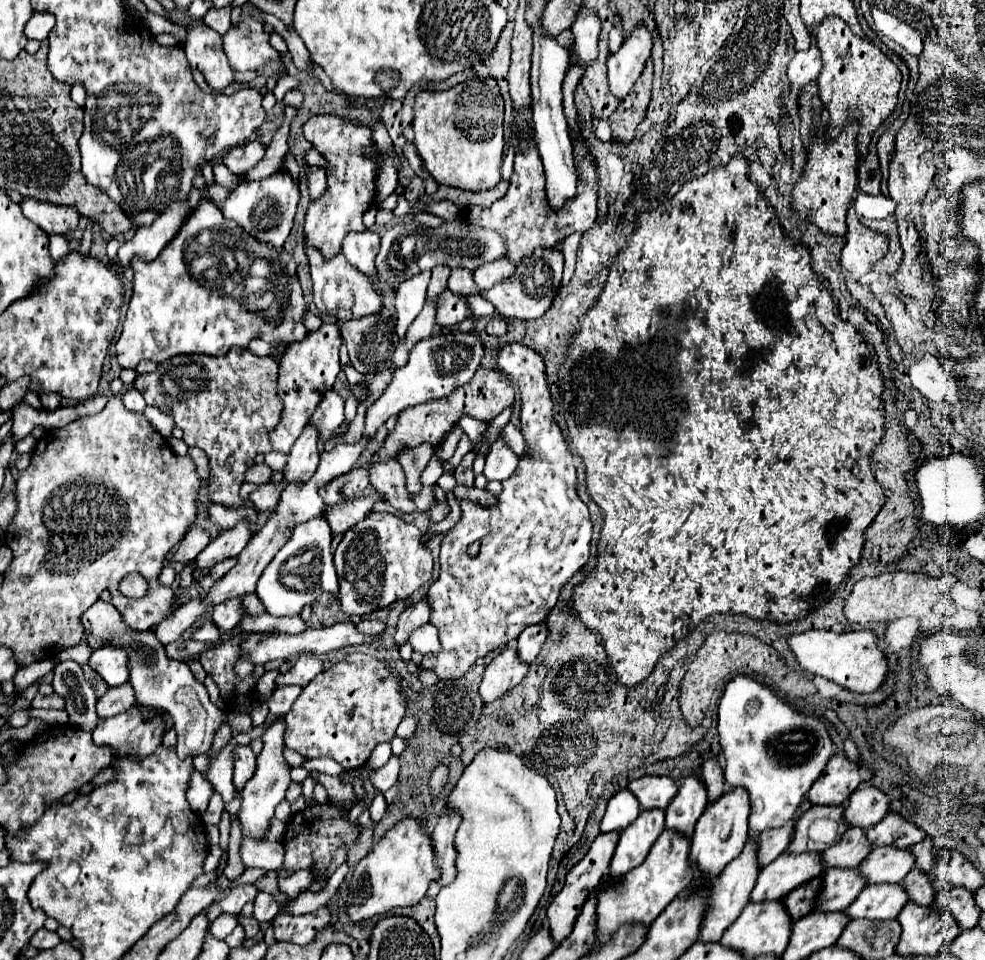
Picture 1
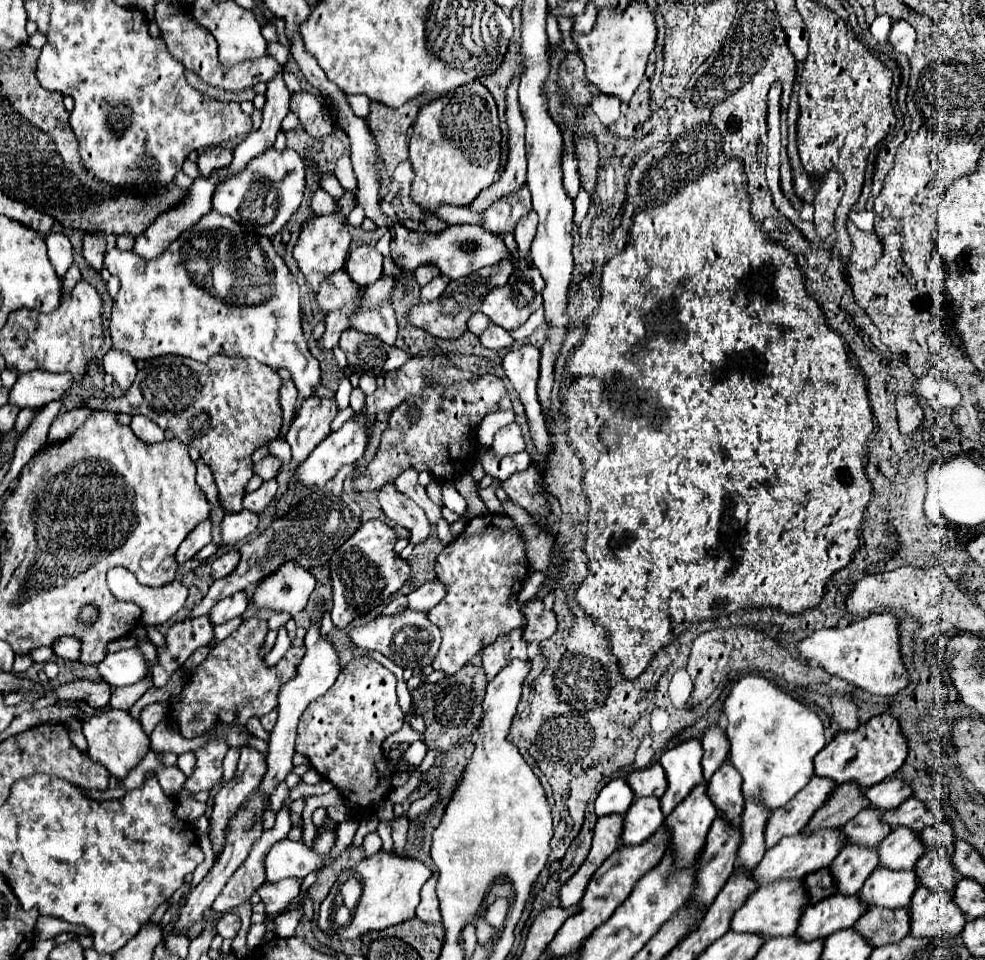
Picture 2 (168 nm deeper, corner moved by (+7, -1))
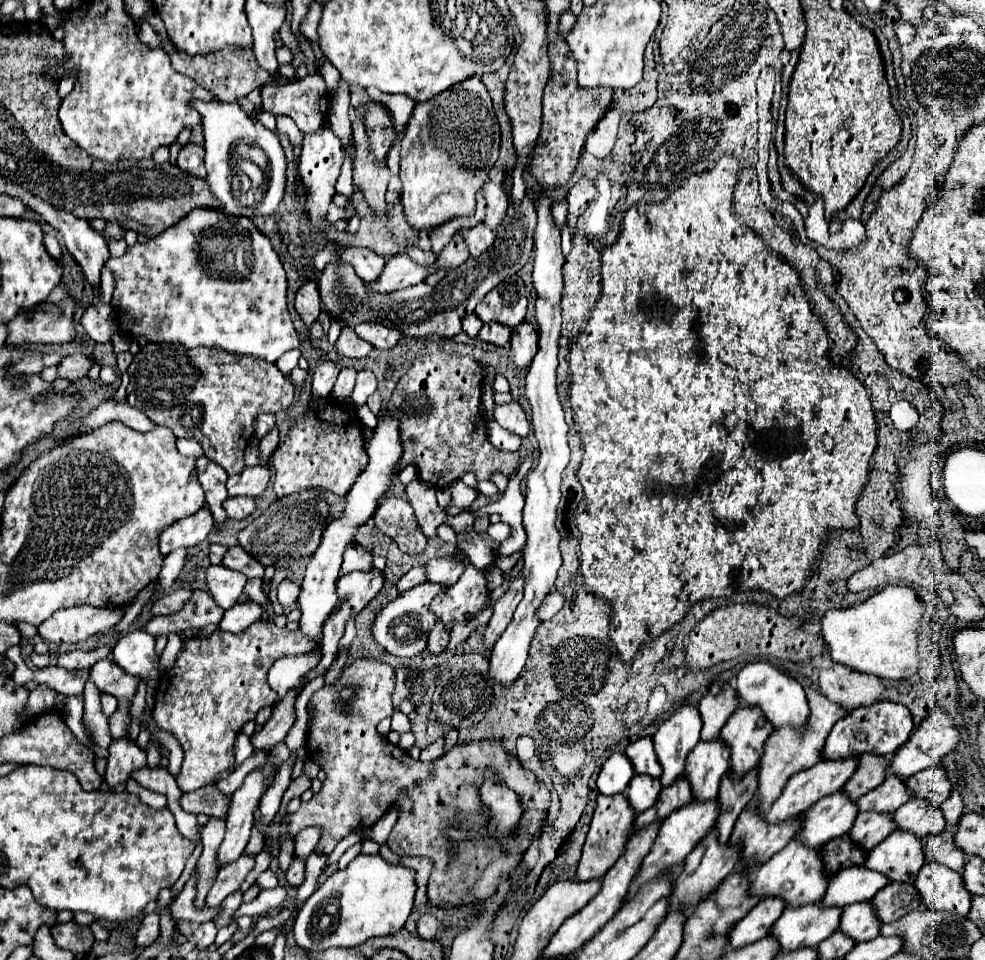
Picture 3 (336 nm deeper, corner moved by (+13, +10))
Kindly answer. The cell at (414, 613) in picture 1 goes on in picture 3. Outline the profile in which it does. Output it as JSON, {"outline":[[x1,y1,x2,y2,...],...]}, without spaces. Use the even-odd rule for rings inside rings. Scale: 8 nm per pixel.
{"outline":[[443,556,427,562,427,578,429,582,439,582,439,584,455,584,457,576,461,576,461,564,453,560,453,556]]}

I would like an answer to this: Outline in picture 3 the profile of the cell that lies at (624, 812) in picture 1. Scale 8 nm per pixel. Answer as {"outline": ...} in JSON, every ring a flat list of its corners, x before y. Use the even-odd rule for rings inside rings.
{"outline":[[615,752,605,760,597,778,597,788,601,794,613,796,623,792,633,776,635,772,633,772,633,764,629,764,629,756]]}

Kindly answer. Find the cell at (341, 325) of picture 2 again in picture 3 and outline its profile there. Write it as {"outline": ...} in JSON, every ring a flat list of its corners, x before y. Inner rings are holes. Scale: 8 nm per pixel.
{"outline":[[395,254,387,262,381,278,373,284,367,284,367,288,373,292,385,292,387,294,387,292,403,290,407,286,425,282,427,276,433,272,437,272,437,264,421,266,415,260,411,260,407,254]]}

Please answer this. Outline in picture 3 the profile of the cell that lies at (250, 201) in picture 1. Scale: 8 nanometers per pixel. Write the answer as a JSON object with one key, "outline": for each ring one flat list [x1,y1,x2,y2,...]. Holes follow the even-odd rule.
{"outline":[[195,100,193,108,201,114,205,138,207,184,221,202,223,212,231,216,267,216,273,214,285,192,285,152,279,138,253,122,237,102,203,102]]}

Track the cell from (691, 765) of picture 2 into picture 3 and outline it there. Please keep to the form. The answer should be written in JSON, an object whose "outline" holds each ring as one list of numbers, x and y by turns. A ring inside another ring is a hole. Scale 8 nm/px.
{"outline":[[683,704,679,706,655,732,655,752,663,766,661,784,669,786,685,770,687,754,695,748,701,734,701,714,697,706]]}

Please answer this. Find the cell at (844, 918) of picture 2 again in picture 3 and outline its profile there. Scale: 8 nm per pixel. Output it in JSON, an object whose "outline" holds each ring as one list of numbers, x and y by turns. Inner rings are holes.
{"outline":[[853,866,837,872,831,878,825,898,821,900,825,906,839,906,845,908,853,902,871,900,883,886,887,884,885,876,873,872,865,866]]}

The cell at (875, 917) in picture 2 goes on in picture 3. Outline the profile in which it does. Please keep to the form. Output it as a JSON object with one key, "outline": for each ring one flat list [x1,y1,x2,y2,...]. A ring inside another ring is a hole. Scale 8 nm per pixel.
{"outline":[[889,882,885,888,881,888,875,898,871,900,877,916,883,922,893,922,905,916,907,912,913,912,921,906,921,894,913,884,893,884]]}

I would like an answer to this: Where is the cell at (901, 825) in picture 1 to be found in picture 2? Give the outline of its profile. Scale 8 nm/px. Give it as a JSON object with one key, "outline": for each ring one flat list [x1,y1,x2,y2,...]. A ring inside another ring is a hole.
{"outline":[[909,797,907,801,903,801,899,807,891,809,891,811,883,811,881,821,887,823,891,829,895,827,911,827,911,831,923,831,925,827,935,825,941,819,941,811,939,813,927,813,923,803],[937,815,937,817,935,817]]}

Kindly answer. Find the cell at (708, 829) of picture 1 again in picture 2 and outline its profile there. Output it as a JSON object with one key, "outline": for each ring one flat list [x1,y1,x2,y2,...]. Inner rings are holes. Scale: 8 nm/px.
{"outline":[[723,763,723,767,711,777,707,785,707,795,725,823,739,821,739,815,743,813,741,775,739,771,735,771,735,767,731,767,731,763]]}

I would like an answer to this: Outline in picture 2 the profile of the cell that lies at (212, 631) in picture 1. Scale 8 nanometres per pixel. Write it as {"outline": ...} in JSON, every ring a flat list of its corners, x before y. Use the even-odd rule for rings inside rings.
{"outline":[[207,615,195,617,195,619,185,619,175,623,167,635,167,647,157,649,159,653,159,665,153,669,153,685,163,687,171,673,179,669,185,659,203,645,209,645,213,639,213,623,209,621]]}

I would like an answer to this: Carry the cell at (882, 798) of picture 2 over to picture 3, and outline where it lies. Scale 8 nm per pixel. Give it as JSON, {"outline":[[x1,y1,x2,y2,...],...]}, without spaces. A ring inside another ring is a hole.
{"outline":[[933,706,929,716,925,718,925,722,909,736,909,740,893,754,893,760,889,764,889,774,901,776,901,778,909,778,925,768,931,768,935,764,941,764,941,760,953,752,959,744,959,730,953,724,953,718,941,708,941,706]]}

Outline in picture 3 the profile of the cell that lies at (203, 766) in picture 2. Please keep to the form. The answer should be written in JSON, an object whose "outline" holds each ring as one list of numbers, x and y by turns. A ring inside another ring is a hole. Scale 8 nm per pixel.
{"outline":[[263,620,251,624,247,630,239,634,215,630,209,636,183,640,183,650,177,654,173,670,161,674,155,694,155,706,153,706,153,718,159,730,173,734,185,754,181,774,177,776,177,786,181,788,181,792,193,792,201,786,213,784,213,778,219,772,227,772,229,768,235,766,235,740,243,724,253,720,261,708,273,706,277,702,277,694,267,684,269,668,281,656,305,654,311,652,313,648,319,648,319,644,313,644,309,636,303,636,301,630,295,632,287,628,279,630,273,622,263,622]]}

